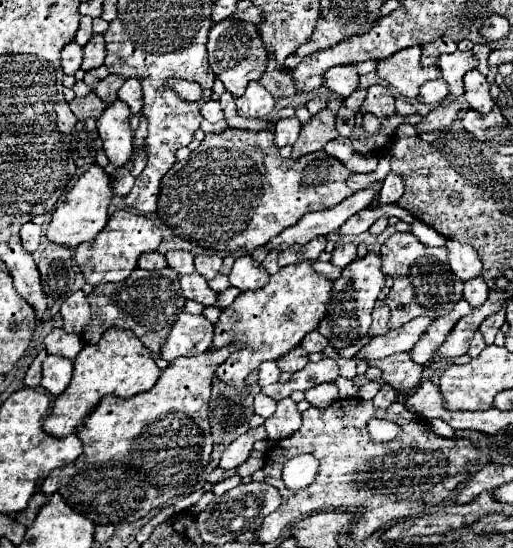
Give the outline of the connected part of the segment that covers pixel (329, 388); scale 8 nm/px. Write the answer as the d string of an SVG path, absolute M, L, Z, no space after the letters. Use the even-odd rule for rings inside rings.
M324 382L320 386L314 386L314 388L306 390L304 394L306 394L306 400L316 408L330 406L332 402L338 400L338 388L334 382Z

